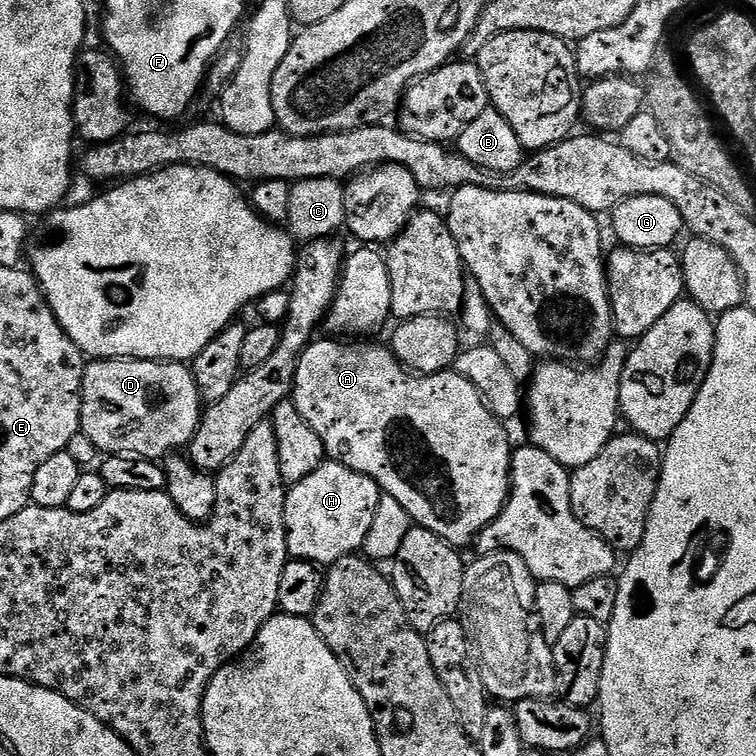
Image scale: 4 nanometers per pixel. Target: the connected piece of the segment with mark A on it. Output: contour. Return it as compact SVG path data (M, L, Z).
M340 338L320 339L313 339L308 349L301 354L296 367L296 382L292 386L290 398L298 406L298 414L302 414L302 418L306 418L306 422L310 422L310 426L314 426L314 434L318 434L318 438L322 438L325 453L335 463L344 464L350 470L366 474L371 480L374 480L381 493L394 498L406 510L413 525L438 534L438 538L442 538L457 550L464 550L467 544L469 547L479 536L480 531L486 526L490 526L490 522L494 522L494 518L498 518L498 514L506 506L512 490L514 444L508 441L508 432L504 429L507 427L489 410L483 394L476 389L474 382L462 378L462 374L458 374L454 370L435 372L429 376L413 374L397 360L391 347L384 345L383 348L380 344L343 344L345 341Z

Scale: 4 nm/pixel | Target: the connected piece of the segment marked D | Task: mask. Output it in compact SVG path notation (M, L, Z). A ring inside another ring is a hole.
M97 360L84 369L80 391L80 427L98 446L101 453L133 452L160 462L187 449L196 437L202 415L200 391L192 377L192 369L184 362L163 360Z

